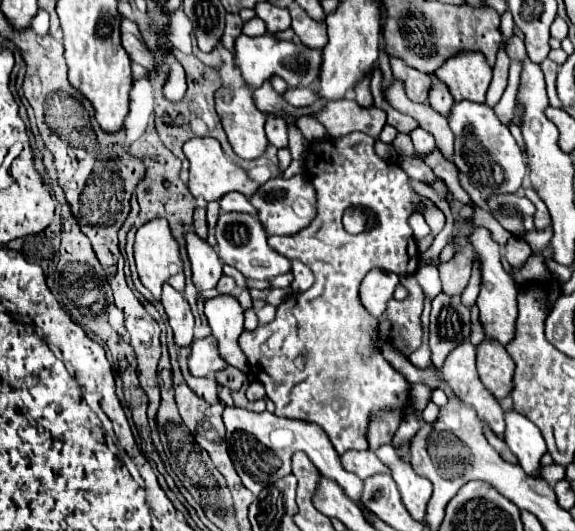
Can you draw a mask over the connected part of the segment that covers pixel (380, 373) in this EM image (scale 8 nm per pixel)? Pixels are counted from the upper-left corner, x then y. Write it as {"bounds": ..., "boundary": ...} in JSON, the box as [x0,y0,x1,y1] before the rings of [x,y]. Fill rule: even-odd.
{"bounds":[238,134,420,454],"boundary":[[[348,134],[338,140],[326,138],[314,142],[308,148],[304,166],[318,194],[318,216],[308,228],[294,236],[268,236],[268,244],[278,254],[304,262],[316,280],[306,292],[290,294],[278,306],[276,318],[270,324],[258,326],[252,332],[244,330],[238,344],[248,358],[250,372],[264,384],[268,398],[276,404],[276,414],[316,422],[328,434],[336,452],[344,454],[348,448],[366,450],[370,422],[378,414],[390,410],[404,414],[410,400],[410,382],[382,356],[382,350],[378,348],[378,320],[362,306],[358,288],[372,268],[394,274],[412,274],[418,270],[420,252],[408,226],[408,216],[414,212],[414,200],[418,194],[412,190],[406,172],[396,162],[386,162],[374,152],[374,138],[368,134]],[[356,206],[370,210],[376,222],[366,232],[348,234],[342,226],[342,214],[346,208]]]}

